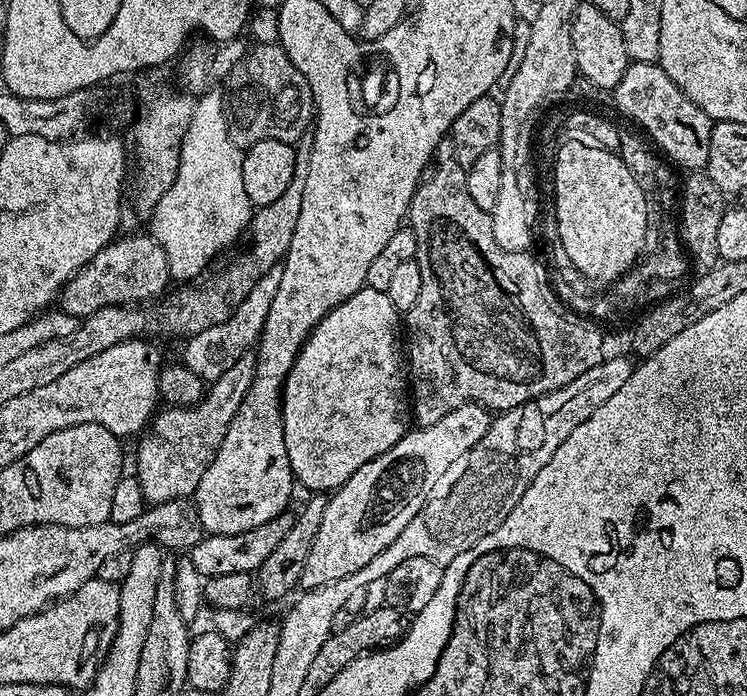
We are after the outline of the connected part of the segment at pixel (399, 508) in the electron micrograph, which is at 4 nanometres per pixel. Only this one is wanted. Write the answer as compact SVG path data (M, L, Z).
M480 404L458 406L458 410L450 410L450 414L446 414L446 418L442 418L442 422L434 426L413 427L390 450L386 450L386 454L354 470L348 481L328 496L328 505L322 514L322 523L318 526L314 546L310 546L310 558L306 558L306 570L302 570L299 587L307 590L326 586L326 582L334 582L338 578L346 578L346 574L354 574L354 570L366 566L366 562L370 562L374 554L386 550L386 546L390 546L390 542L394 542L394 538L398 538L398 534L406 530L410 518L414 518L414 514L422 510L426 498L430 498L430 490L434 490L443 472L454 462L458 462L462 454L482 442L482 436L492 422L493 417L488 409Z

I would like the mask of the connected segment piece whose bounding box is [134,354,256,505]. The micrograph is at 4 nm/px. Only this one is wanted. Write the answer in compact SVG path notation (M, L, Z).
M255 355L238 358L222 378L207 385L199 402L189 408L168 406L163 409L165 412L160 410L153 415L146 431L139 437L134 468L149 505L195 497L206 466L214 462L214 454L218 454L218 446L222 446L222 438L226 438L226 430L230 430L230 422L234 422L234 414L238 414L238 406L242 406L242 398L246 398L246 390L250 390L250 382L254 382L255 369Z

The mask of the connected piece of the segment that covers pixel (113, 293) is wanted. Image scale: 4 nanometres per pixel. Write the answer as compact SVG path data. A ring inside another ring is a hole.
M150 234L121 235L82 266L60 289L59 311L81 318L106 306L144 306L169 291L172 275L166 250Z

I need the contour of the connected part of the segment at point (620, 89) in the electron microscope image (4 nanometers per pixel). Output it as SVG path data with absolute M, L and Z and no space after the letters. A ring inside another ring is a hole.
M629 63L626 74L622 74L622 82L618 82L614 90L614 96L621 114L644 128L645 134L657 144L655 147L673 165L681 164L688 168L684 170L700 170L707 165L714 121L675 84L659 63Z

